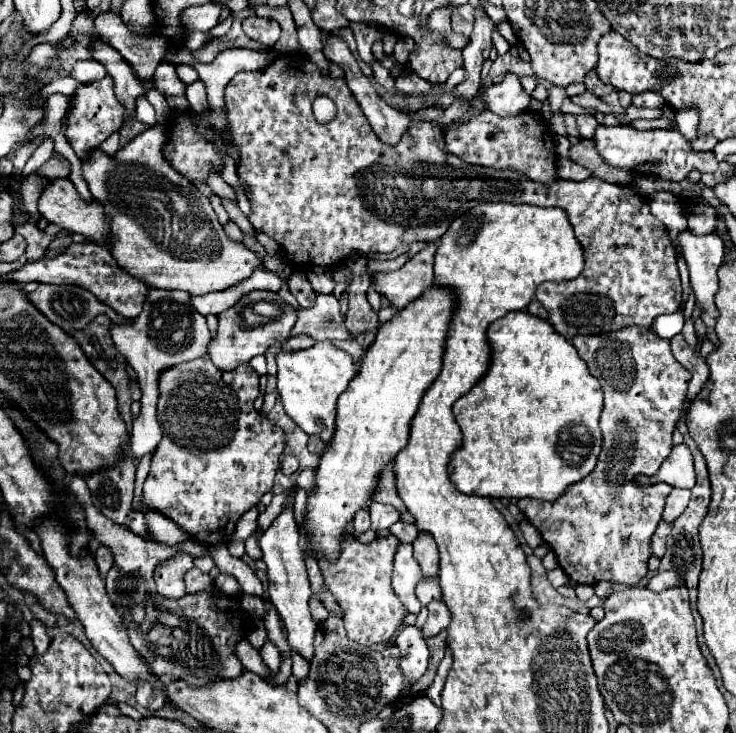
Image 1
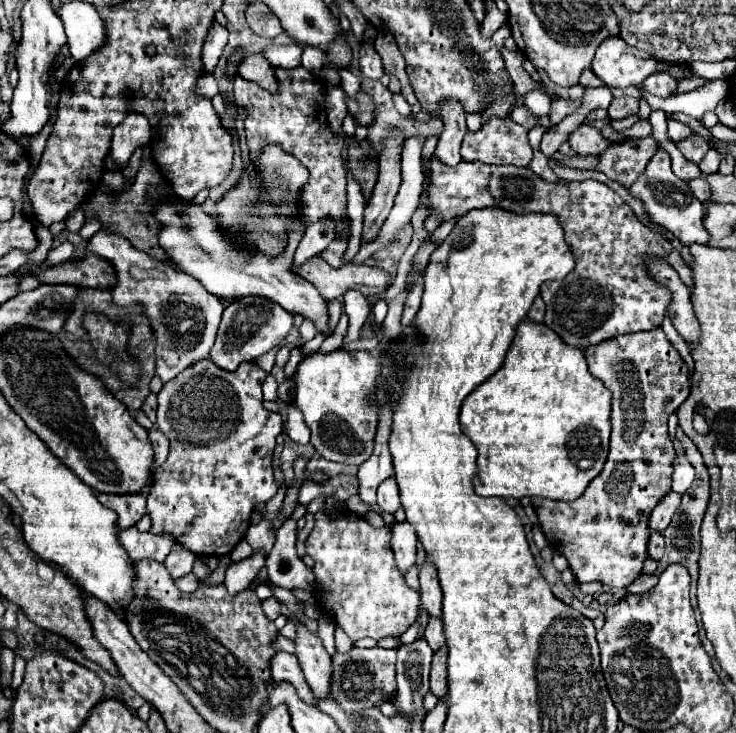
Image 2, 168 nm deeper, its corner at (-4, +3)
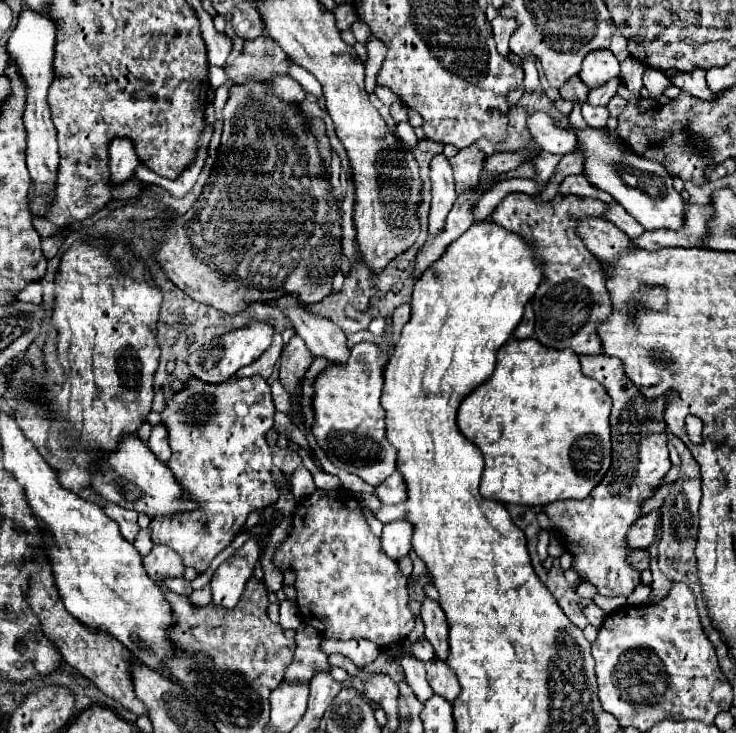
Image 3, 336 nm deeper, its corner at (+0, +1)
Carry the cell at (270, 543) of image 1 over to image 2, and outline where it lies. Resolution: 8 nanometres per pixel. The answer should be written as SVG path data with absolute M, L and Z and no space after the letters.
M301 623L297 625L295 647L309 687L313 689L317 699L325 699L331 691L331 657L325 651L321 639Z

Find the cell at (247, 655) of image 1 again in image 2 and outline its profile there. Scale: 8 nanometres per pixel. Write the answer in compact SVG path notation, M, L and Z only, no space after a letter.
M277 653L277 657L273 657L273 667L271 667L273 679L275 681L287 681L291 685L295 685L295 691L299 693L299 697L303 701L307 701L307 705L314 706L315 697L311 691L311 687L307 685L303 671L299 669L297 657L289 655L289 653Z

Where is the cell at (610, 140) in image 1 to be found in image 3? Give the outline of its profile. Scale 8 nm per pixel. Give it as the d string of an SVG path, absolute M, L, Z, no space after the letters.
M537 111L537 113L529 115L527 125L529 125L529 131L531 131L535 143L539 143L549 153L565 155L565 153L571 153L573 149L577 149L577 141L579 141L577 133L573 129L565 131L563 127L557 127L547 113Z

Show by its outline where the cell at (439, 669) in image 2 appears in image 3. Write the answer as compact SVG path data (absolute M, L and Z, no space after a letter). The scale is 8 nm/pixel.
M435 657L427 661L425 669L427 669L427 681L437 695L445 697L447 701L453 701L459 695L459 681L443 659Z

